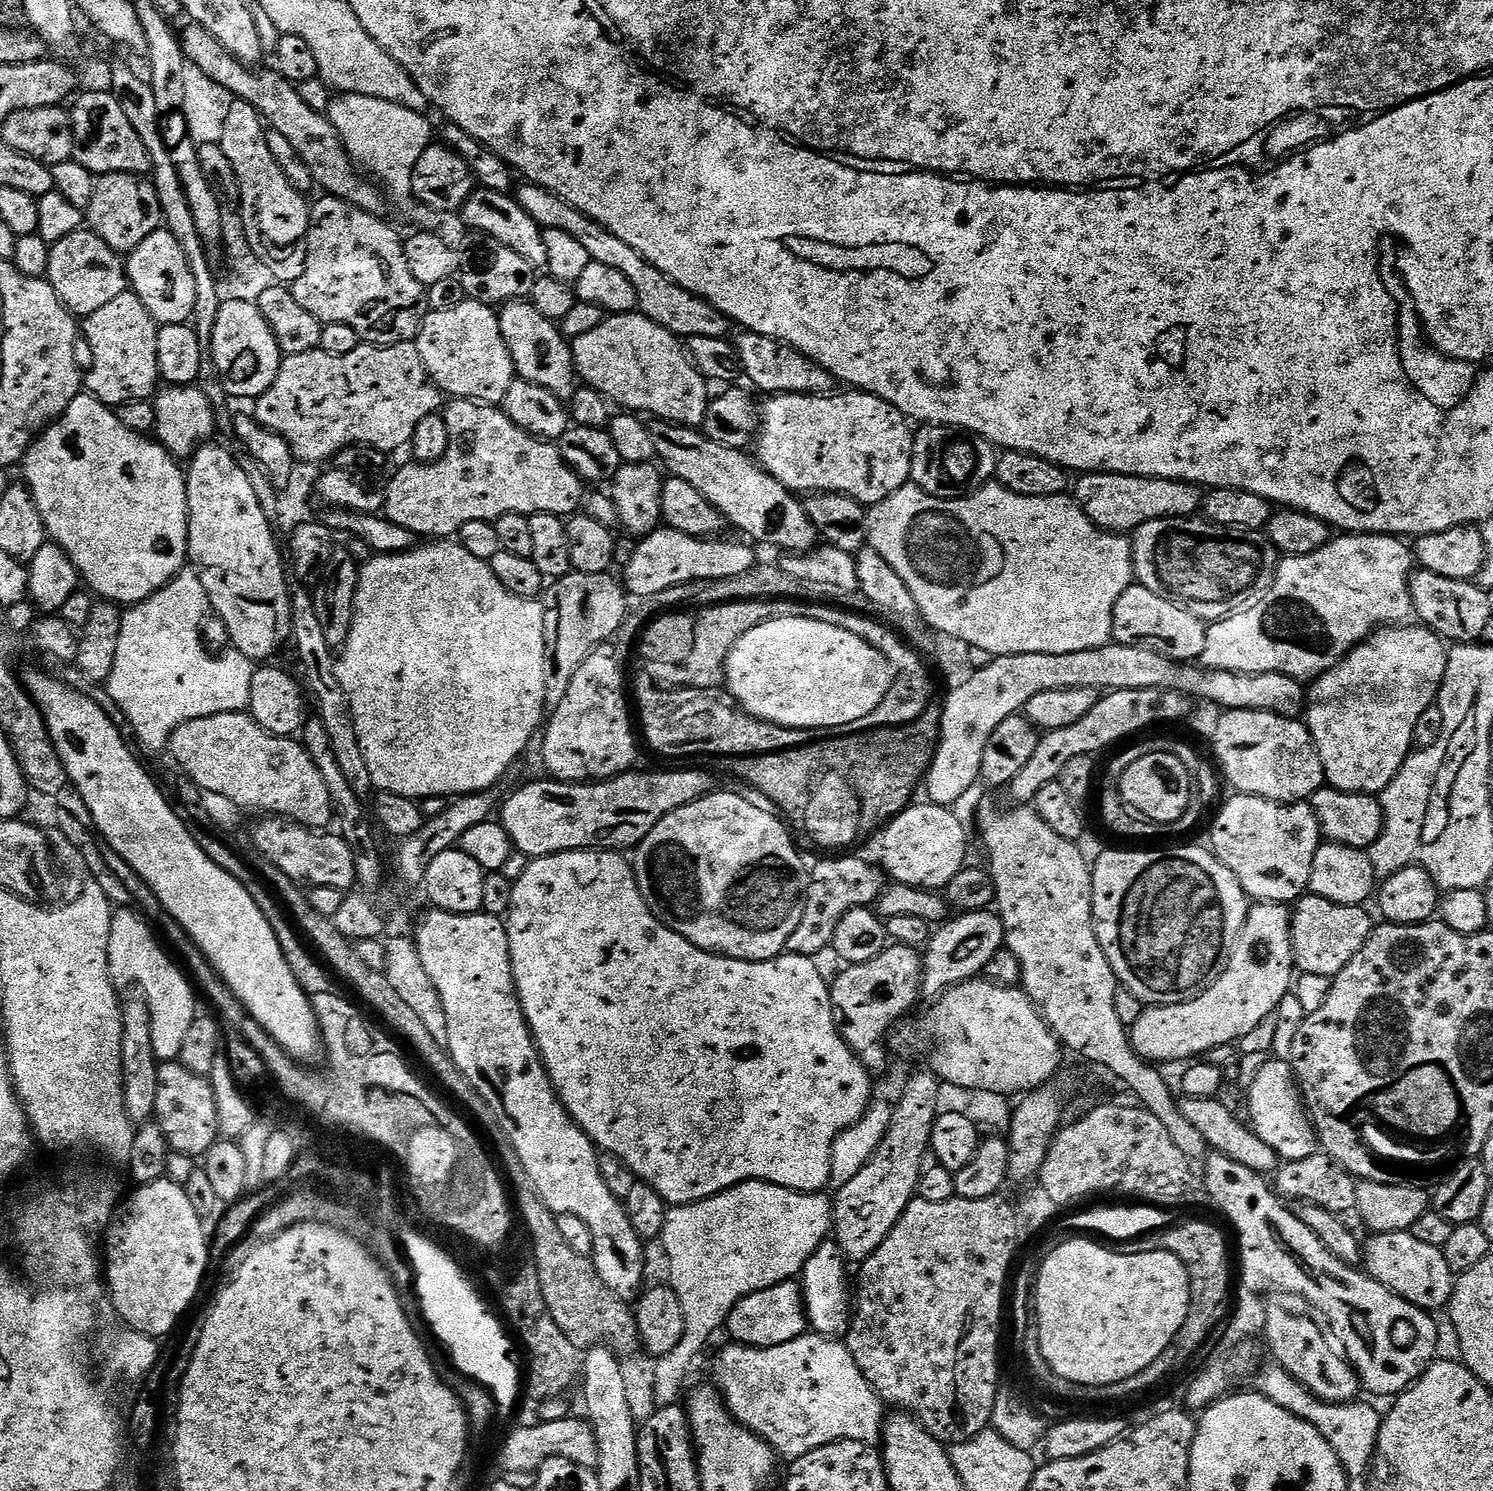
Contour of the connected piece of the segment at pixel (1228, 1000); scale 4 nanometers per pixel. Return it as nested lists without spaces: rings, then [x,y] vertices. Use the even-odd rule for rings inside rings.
[[[1253,903],[1249,907],[1244,929],[1230,954],[1230,962],[1224,973],[1198,998],[1181,1004],[1158,1004],[1145,1007],[1142,1018],[1138,1018],[1138,1022],[1134,1022],[1130,1030],[1132,1049],[1142,1059],[1155,1062],[1160,1066],[1165,1066],[1164,1064],[1170,1063],[1171,1060],[1195,1061],[1210,1050],[1214,1050],[1214,1046],[1236,1044],[1244,1035],[1250,1034],[1268,1014],[1279,1009],[1282,998],[1289,995],[1293,984],[1292,913],[1289,905]]]

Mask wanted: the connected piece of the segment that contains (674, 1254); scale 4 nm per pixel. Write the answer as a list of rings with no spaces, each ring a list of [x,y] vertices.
[[[748,1180],[705,1200],[669,1207],[662,1245],[664,1244],[664,1252],[668,1255],[668,1276],[672,1279],[669,1280],[670,1287],[682,1302],[684,1333],[682,1342],[678,1342],[678,1346],[674,1346],[670,1354],[655,1361],[652,1396],[656,1399],[656,1408],[677,1403],[680,1391],[681,1394],[685,1391],[684,1379],[688,1376],[688,1367],[695,1362],[704,1343],[719,1328],[721,1331],[727,1325],[728,1316],[740,1300],[756,1291],[791,1281],[803,1273],[804,1263],[815,1254],[820,1244],[829,1239],[833,1231],[833,1201],[826,1197],[824,1192],[795,1192],[777,1184],[769,1184],[766,1180]]]

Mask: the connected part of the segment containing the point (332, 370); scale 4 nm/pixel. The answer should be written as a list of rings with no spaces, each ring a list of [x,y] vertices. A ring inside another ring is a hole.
[[[361,343],[354,350],[350,350],[350,354],[342,354],[335,356],[334,354],[326,354],[322,351],[307,352],[306,354],[294,354],[293,356],[284,356],[280,361],[280,369],[278,370],[278,378],[274,378],[274,382],[270,386],[270,390],[266,390],[254,404],[254,415],[260,424],[266,426],[270,430],[274,430],[280,436],[286,438],[286,442],[292,448],[293,456],[301,461],[323,462],[322,460],[331,461],[344,448],[355,448],[364,445],[368,448],[376,448],[387,454],[392,454],[395,448],[411,445],[414,430],[418,430],[418,422],[422,422],[422,418],[439,413],[442,408],[442,393],[440,387],[433,382],[430,374],[426,370],[426,366],[420,357],[420,351],[416,349],[415,343],[407,344],[366,344]]]

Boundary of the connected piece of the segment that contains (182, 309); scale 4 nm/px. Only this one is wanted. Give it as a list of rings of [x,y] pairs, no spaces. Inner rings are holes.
[[[157,230],[140,241],[126,260],[126,275],[131,291],[161,325],[186,324],[194,310],[194,277],[187,266],[186,255],[167,230]]]

